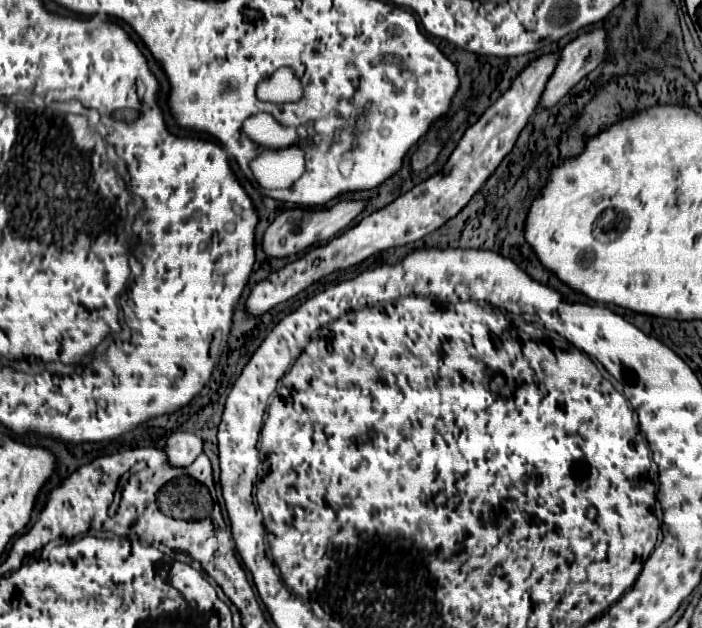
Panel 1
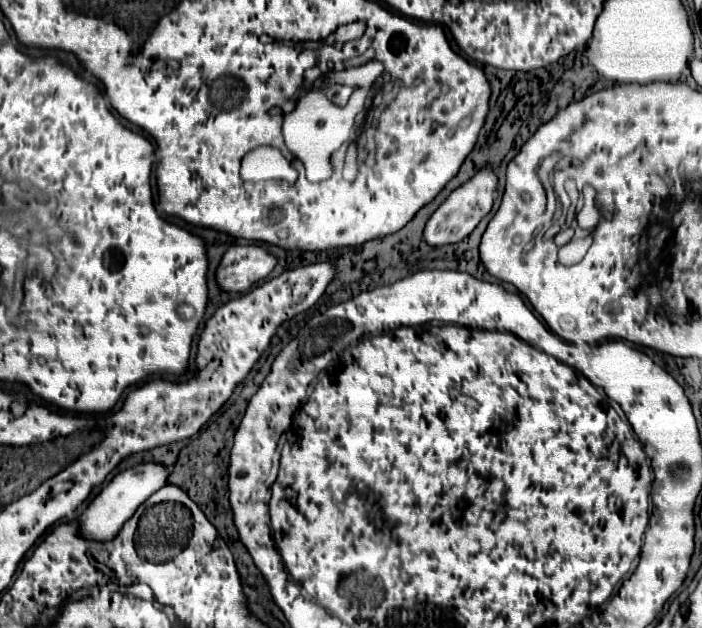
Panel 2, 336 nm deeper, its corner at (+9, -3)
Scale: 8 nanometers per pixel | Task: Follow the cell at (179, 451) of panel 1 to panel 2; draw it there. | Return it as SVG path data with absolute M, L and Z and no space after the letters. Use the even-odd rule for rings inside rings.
M143 461L117 473L79 517L83 537L91 537L95 541L113 539L115 533L121 529L121 525L135 513L135 509L167 483L167 473L169 473L169 467L161 461Z

